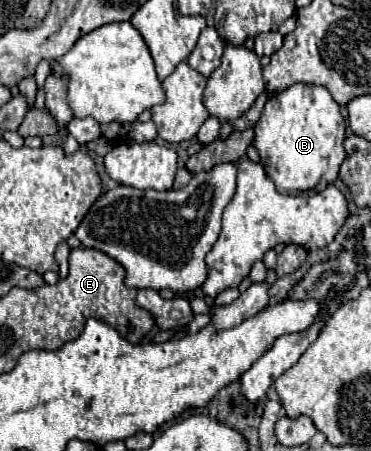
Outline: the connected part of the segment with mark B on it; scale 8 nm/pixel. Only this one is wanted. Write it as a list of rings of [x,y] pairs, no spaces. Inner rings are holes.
[[[295,83],[273,93],[267,99],[253,131],[253,145],[261,155],[261,165],[281,195],[321,191],[337,179],[339,165],[345,159],[345,121],[339,105],[325,87]]]

